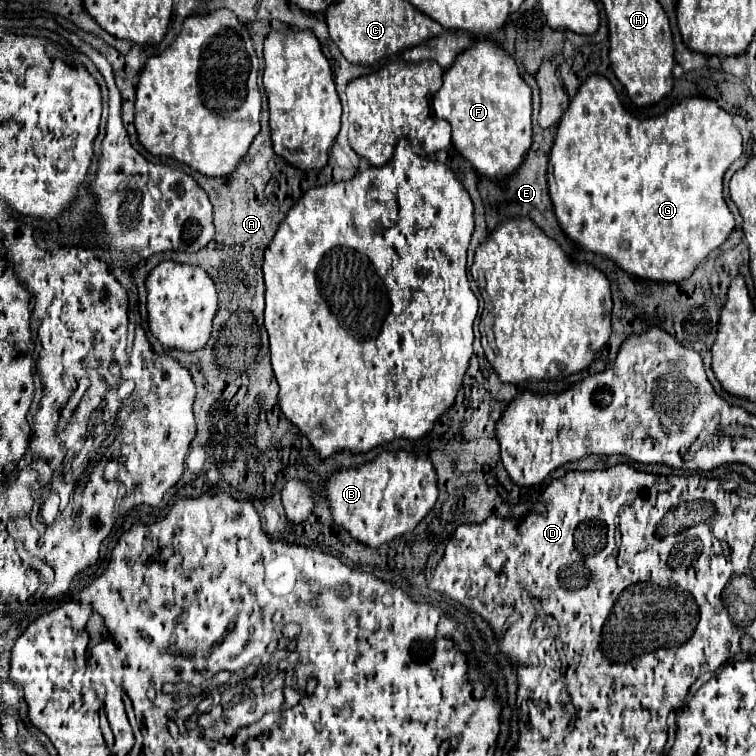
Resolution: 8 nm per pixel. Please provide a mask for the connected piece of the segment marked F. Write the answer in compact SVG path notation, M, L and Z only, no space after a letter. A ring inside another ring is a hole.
M478 40L474 42L454 64L444 72L444 84L436 92L432 100L436 116L444 118L452 126L452 144L454 148L480 172L488 178L502 178L514 172L522 160L526 150L532 142L532 128L530 128L530 86L522 80L516 62L492 40Z

